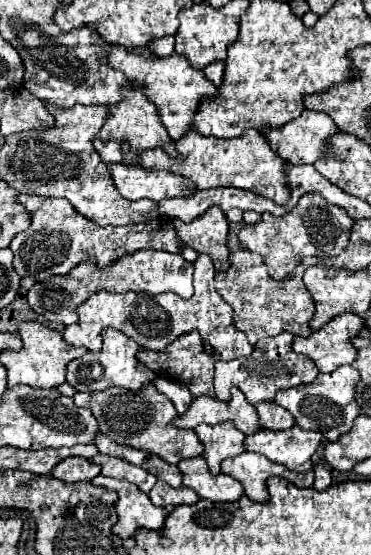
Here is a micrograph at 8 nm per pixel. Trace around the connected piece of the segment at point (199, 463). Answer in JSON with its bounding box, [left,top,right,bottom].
[177,456,243,502]

